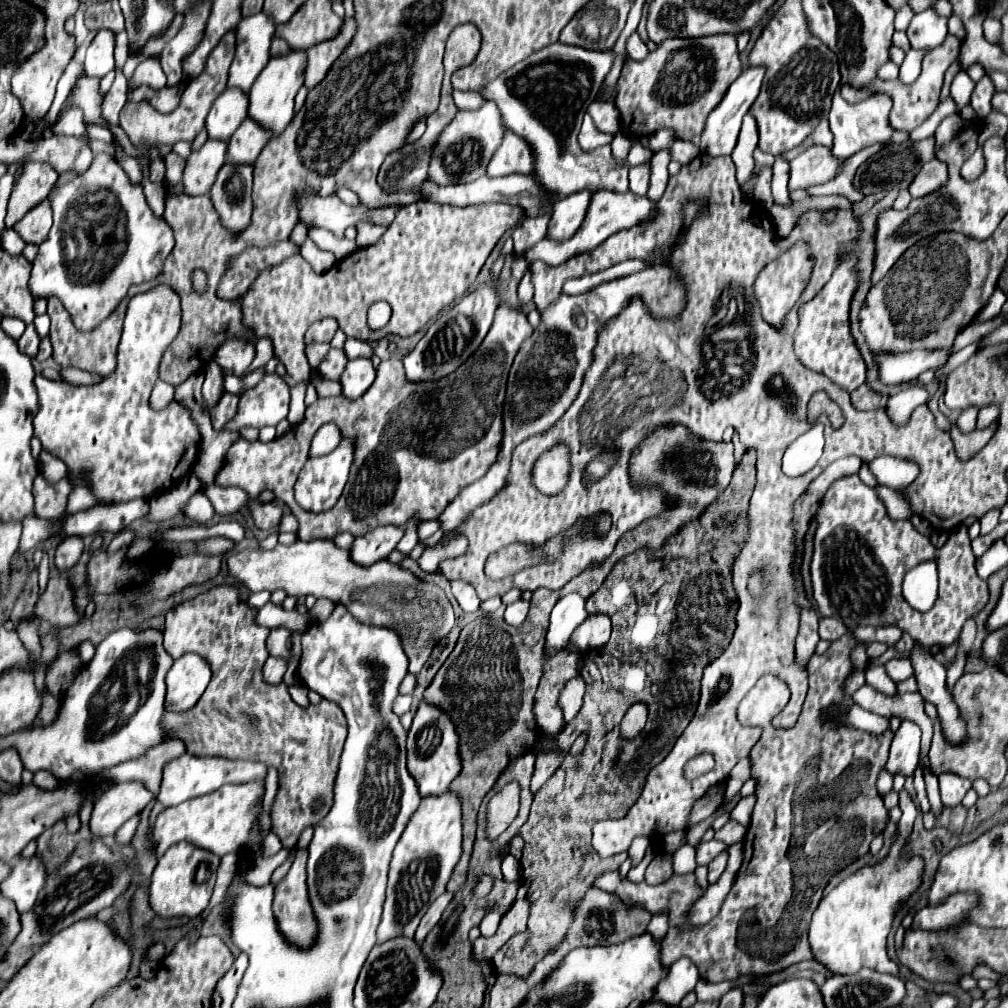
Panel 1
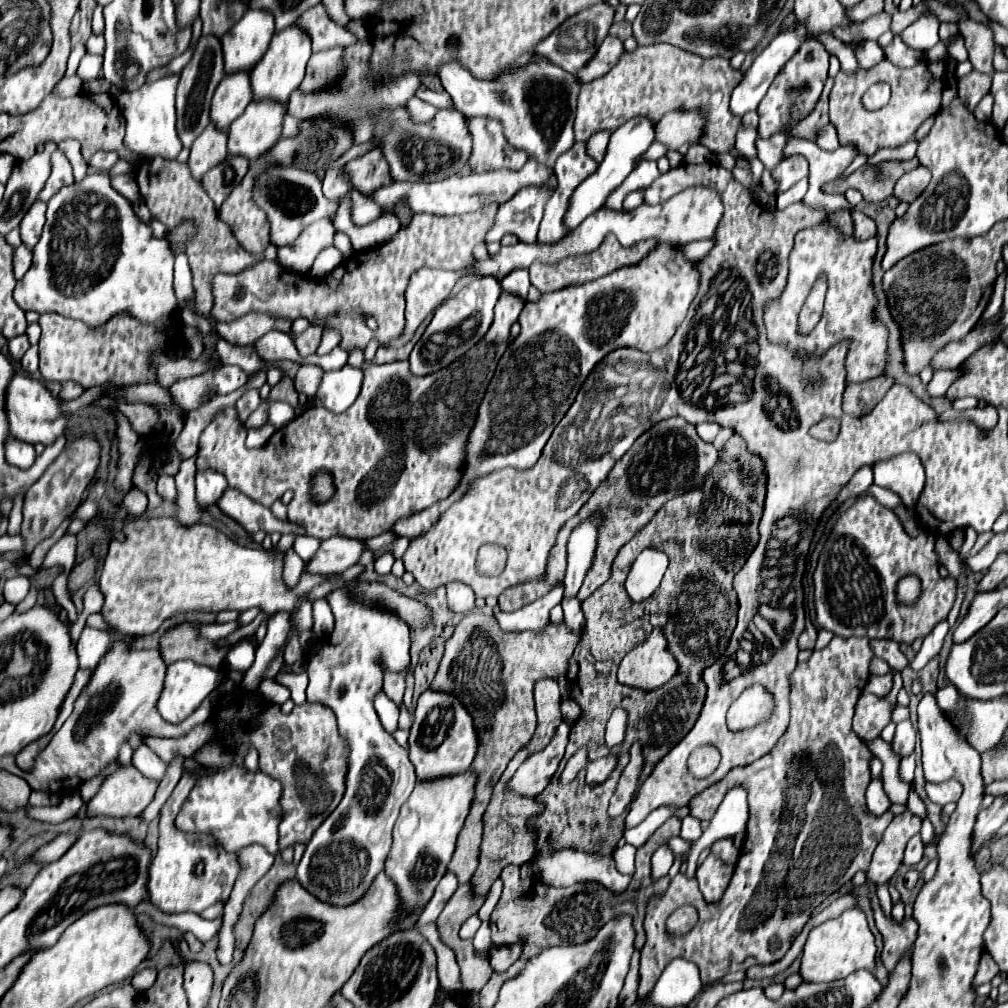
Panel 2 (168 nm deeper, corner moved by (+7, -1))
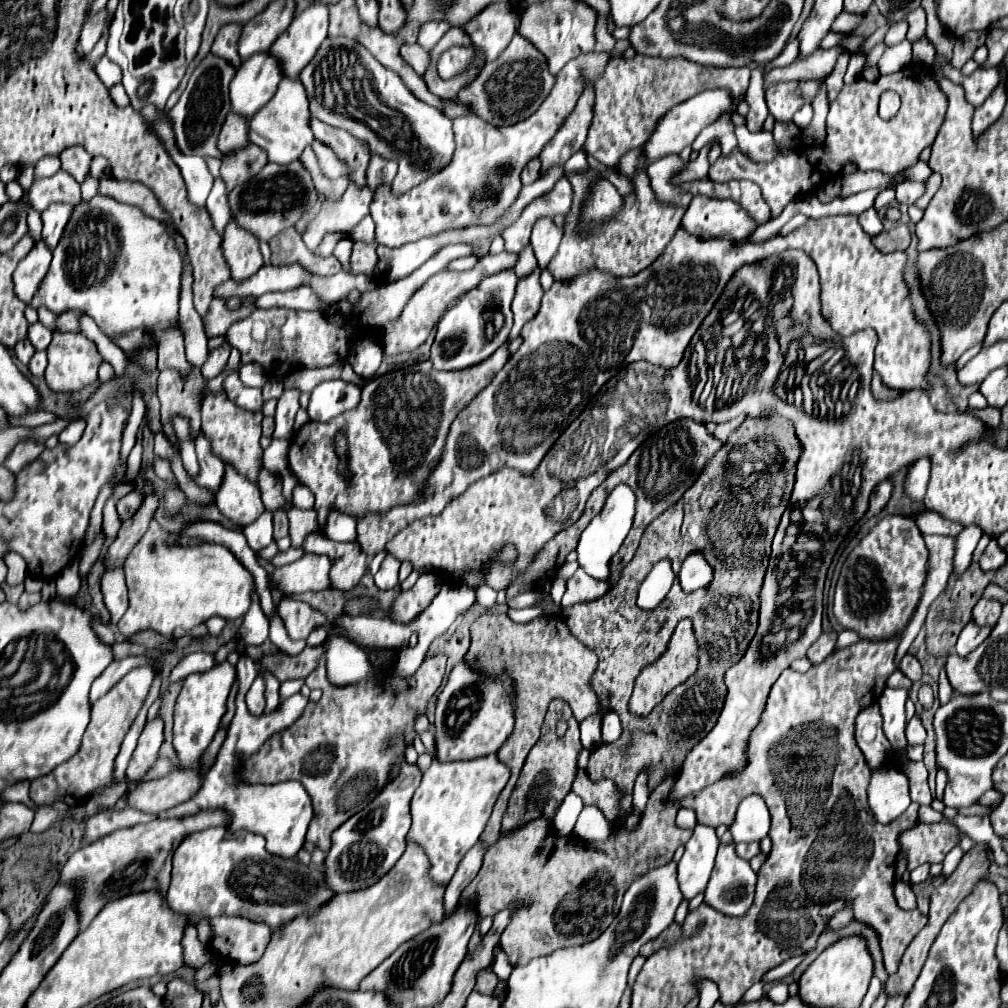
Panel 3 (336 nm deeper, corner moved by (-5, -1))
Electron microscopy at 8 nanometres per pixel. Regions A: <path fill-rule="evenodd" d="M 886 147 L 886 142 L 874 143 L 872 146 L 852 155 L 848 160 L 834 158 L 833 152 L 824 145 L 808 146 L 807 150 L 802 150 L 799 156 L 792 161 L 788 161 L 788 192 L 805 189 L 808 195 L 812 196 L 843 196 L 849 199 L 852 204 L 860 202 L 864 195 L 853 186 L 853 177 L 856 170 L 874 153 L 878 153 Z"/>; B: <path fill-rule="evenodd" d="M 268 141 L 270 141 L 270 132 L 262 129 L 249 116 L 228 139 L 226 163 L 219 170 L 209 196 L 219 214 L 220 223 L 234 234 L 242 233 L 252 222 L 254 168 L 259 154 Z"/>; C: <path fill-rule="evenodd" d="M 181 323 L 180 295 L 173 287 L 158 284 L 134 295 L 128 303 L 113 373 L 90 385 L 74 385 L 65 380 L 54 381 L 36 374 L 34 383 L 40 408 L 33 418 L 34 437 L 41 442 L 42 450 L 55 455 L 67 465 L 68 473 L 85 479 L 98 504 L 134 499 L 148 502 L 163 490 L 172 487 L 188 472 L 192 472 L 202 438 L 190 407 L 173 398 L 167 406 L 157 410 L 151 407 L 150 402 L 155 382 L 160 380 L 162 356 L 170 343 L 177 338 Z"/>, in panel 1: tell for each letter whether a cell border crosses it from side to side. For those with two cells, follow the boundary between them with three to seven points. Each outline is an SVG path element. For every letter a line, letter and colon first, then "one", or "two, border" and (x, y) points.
A: two, border (847, 161), (837, 174), (828, 181), (810, 186), (806, 190)
B: two, border (226, 162), (247, 163), (254, 166)
C: one

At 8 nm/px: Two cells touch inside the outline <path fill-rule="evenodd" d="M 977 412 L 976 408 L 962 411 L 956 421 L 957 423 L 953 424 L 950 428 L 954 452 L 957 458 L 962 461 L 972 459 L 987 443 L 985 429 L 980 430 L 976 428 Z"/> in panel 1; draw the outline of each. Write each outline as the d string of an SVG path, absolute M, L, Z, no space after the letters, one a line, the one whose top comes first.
M970 408L965 411L962 411L957 419L957 423L954 425L957 426L959 431L963 433L963 435L969 435L973 433L976 429L976 423L977 423L977 412L978 410L976 408Z
M953 424L950 428L950 435L954 444L954 452L957 458L962 461L972 459L975 454L979 453L985 447L985 443L987 443L985 429L980 430L976 428L973 433L963 435L957 426Z

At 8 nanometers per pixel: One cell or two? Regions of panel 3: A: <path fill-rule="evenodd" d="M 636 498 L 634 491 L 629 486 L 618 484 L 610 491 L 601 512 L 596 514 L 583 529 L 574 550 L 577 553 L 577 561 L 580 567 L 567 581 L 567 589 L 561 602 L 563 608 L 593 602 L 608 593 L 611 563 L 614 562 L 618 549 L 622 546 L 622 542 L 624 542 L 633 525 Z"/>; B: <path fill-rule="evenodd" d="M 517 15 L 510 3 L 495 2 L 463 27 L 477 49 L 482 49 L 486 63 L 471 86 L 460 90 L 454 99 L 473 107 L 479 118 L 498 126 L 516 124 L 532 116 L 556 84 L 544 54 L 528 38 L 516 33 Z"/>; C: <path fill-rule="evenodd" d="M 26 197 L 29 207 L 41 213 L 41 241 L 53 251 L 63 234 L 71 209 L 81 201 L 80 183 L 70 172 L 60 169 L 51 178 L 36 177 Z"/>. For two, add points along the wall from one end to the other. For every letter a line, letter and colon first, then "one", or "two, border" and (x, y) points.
A: two, border (579, 567), (593, 577), (607, 581)
B: two, border (515, 32), (501, 53), (493, 60), (486, 62)
C: two, border (72, 207), (68, 203), (54, 202), (40, 212)

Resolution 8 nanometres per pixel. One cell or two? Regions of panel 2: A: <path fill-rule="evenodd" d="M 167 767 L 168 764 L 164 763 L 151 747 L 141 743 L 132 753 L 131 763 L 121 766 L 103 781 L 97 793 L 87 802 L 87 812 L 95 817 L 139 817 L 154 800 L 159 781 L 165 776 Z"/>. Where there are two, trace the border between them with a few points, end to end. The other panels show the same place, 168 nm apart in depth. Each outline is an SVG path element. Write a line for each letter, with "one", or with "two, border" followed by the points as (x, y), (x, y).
A: two, border (130, 765), (147, 777), (159, 780)

